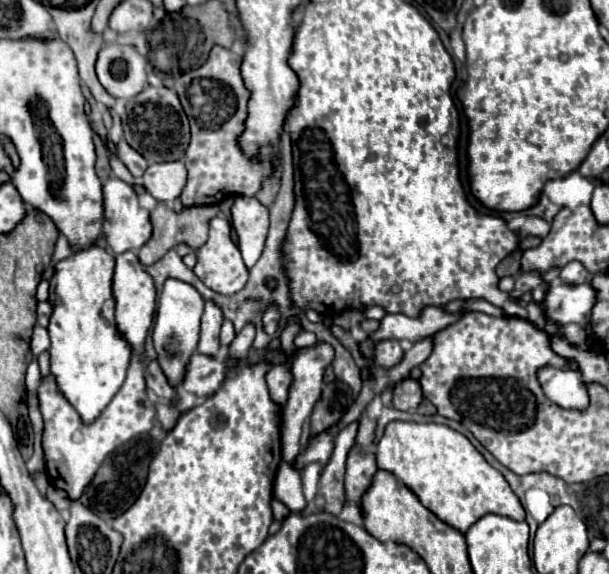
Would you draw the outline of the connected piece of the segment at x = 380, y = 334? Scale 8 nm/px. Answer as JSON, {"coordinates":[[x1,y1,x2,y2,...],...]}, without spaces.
{"coordinates":[[427,306,419,318,409,318,405,314,387,314,379,328,369,336,373,344,381,340,409,340,419,342,423,338,431,338,437,332,445,330,453,322,461,318,461,312,449,312,445,308]]}

